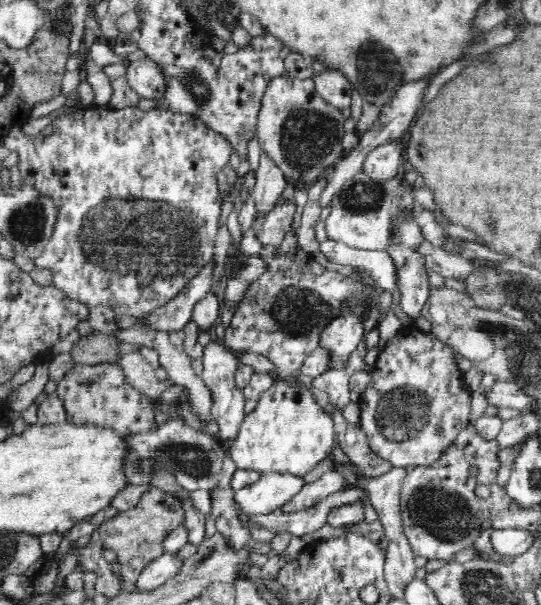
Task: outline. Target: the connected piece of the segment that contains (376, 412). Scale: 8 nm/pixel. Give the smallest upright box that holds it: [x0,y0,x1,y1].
[358,324,472,468]

